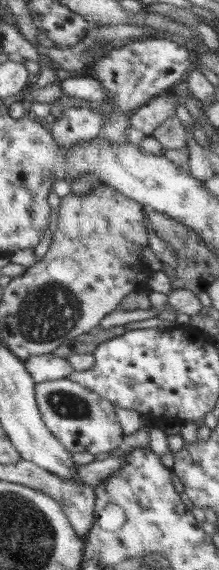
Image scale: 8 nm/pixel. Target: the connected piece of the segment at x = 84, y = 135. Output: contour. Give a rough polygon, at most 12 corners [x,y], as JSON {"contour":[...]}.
{"contour":[[69,107],[50,126],[61,150],[101,134],[96,109]]}

